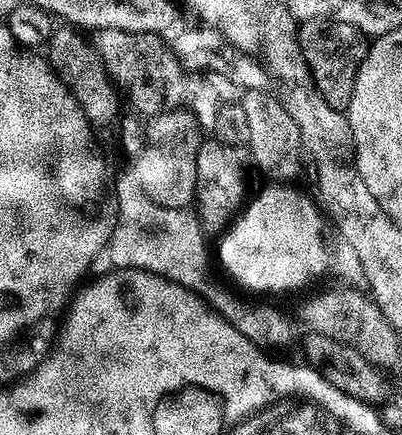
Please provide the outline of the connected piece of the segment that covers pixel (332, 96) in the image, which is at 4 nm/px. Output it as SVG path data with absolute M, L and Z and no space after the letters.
M339 22L303 25L297 31L297 36L298 47L302 49L319 97L324 100L324 104L328 104L328 108L345 112L352 100L352 88L356 84L358 69L366 59L367 39L356 28Z

